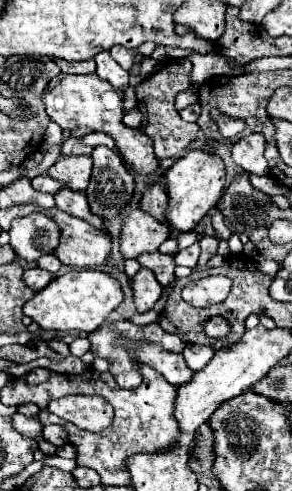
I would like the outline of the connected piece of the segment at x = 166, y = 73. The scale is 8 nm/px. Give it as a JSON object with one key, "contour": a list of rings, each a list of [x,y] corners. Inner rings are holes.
{"contour":[[[165,59],[161,63],[159,71],[155,71],[153,75],[149,75],[143,83],[139,83],[135,87],[137,107],[143,113],[141,127],[153,139],[155,155],[159,159],[169,159],[169,157],[181,155],[189,147],[189,143],[197,139],[199,125],[183,121],[181,115],[175,109],[175,97],[177,97],[177,93],[191,88],[191,83],[189,83],[189,69],[191,67],[192,63],[189,63],[187,59]],[[181,63],[185,63],[185,65],[181,65]],[[177,79],[181,79],[181,81],[177,81]]]}

